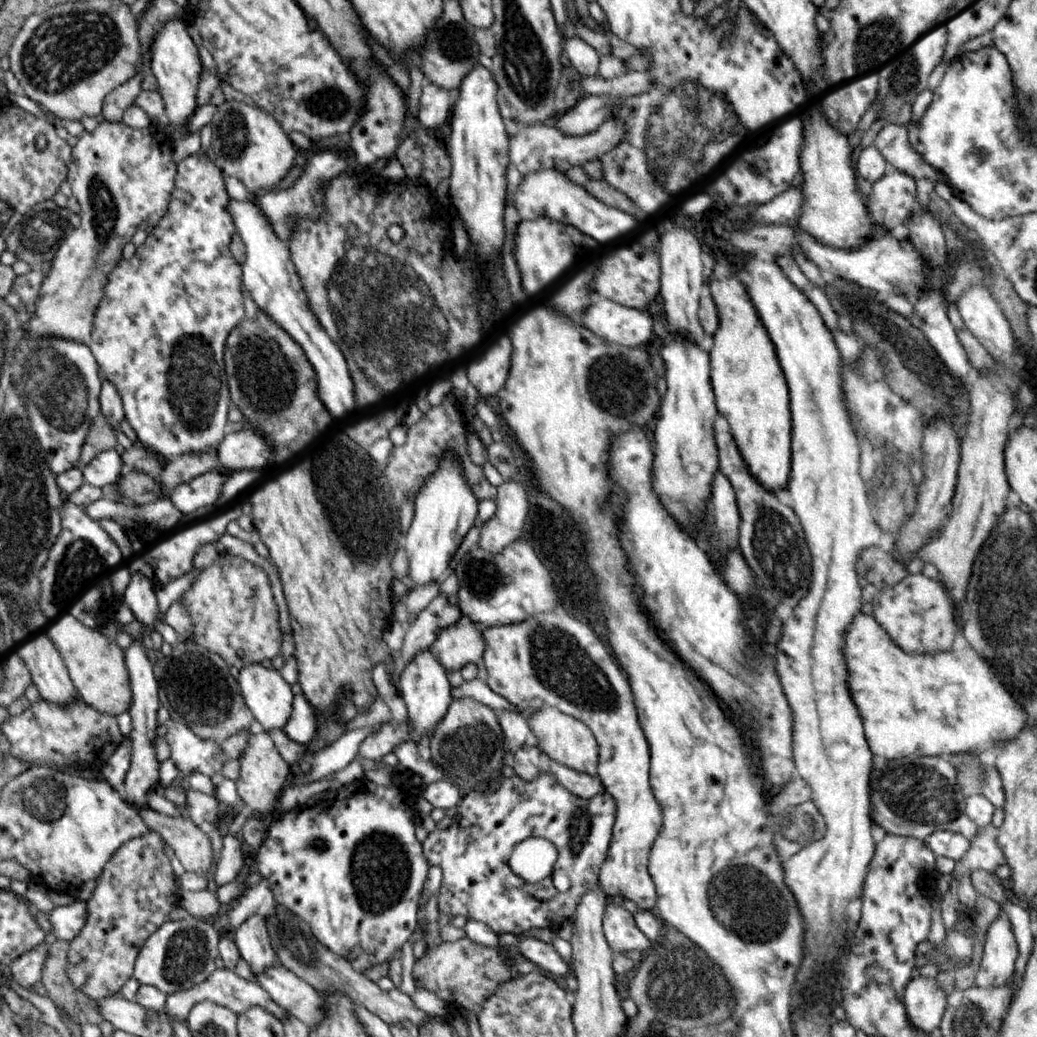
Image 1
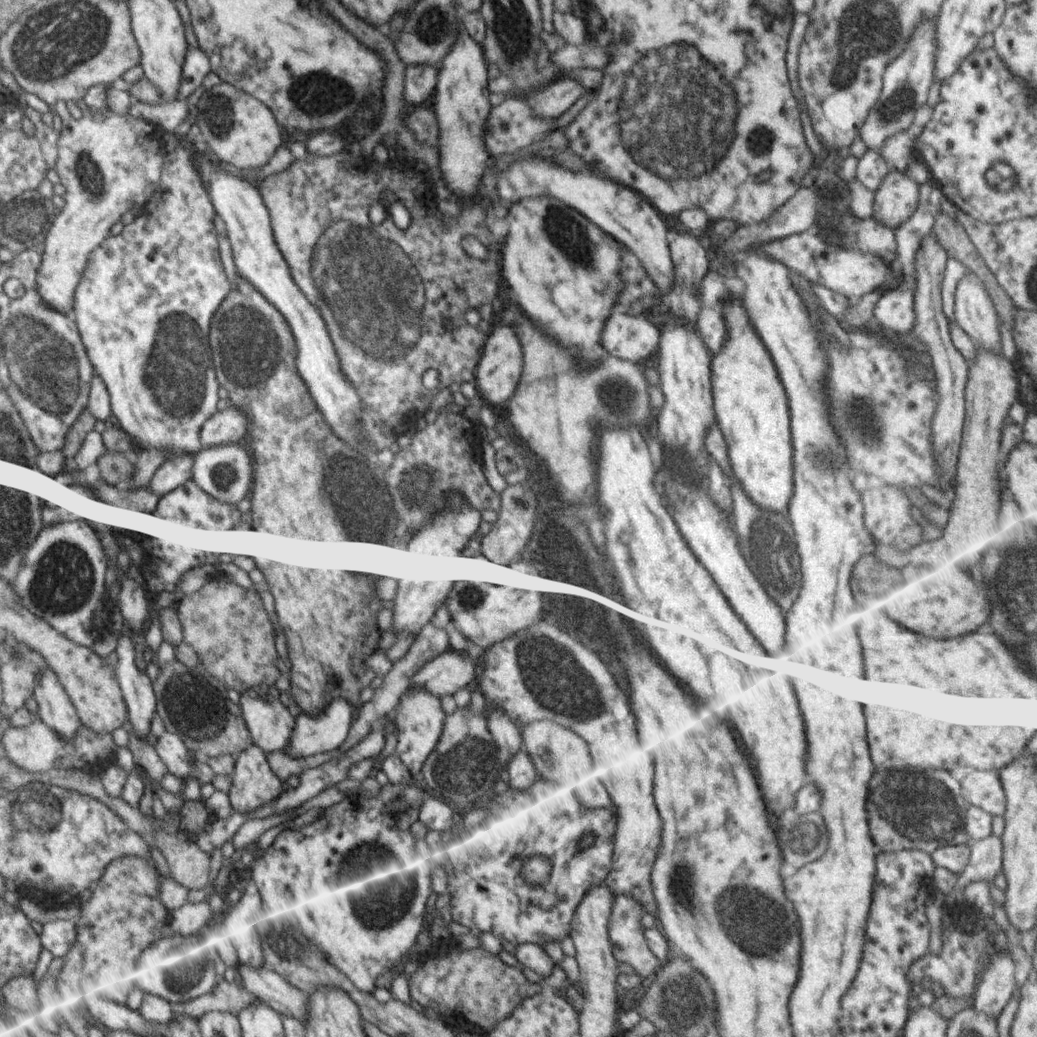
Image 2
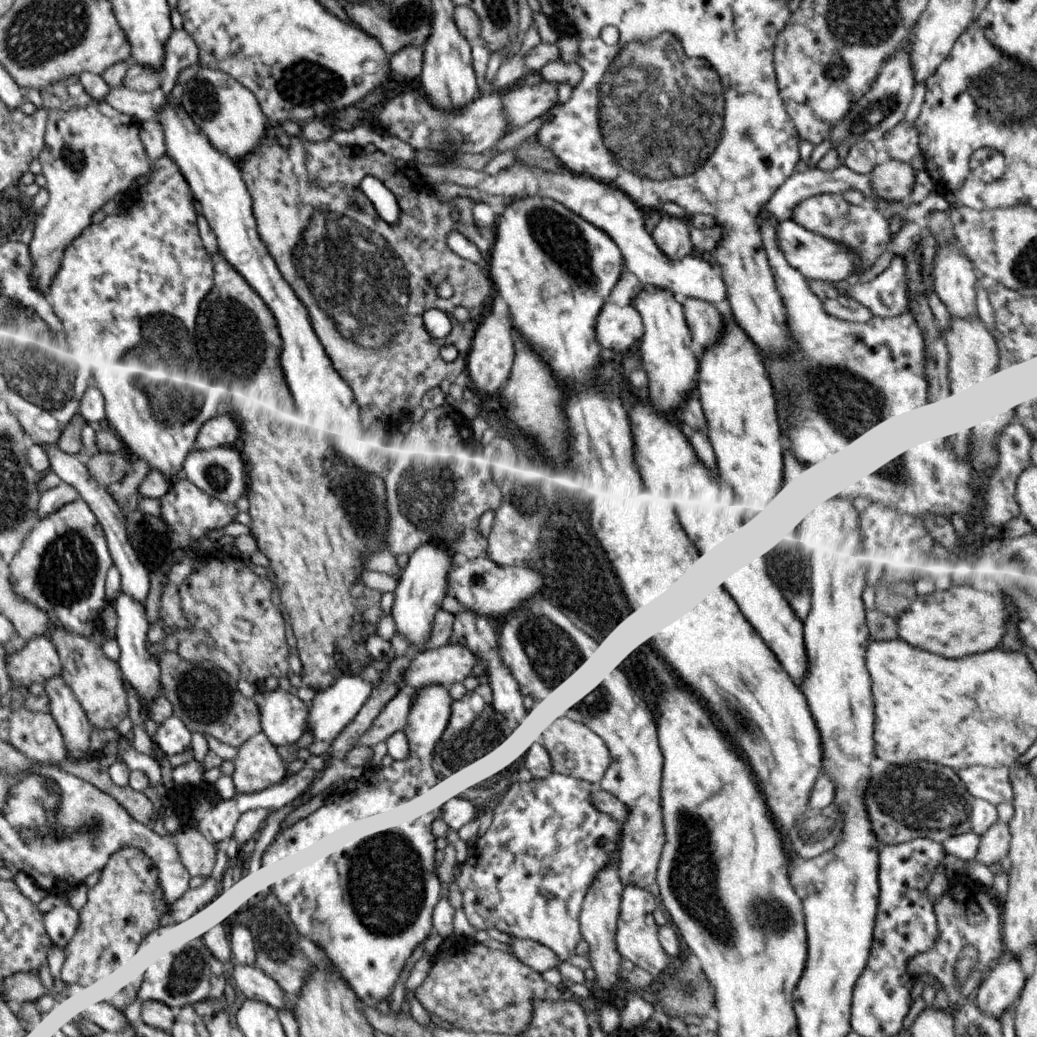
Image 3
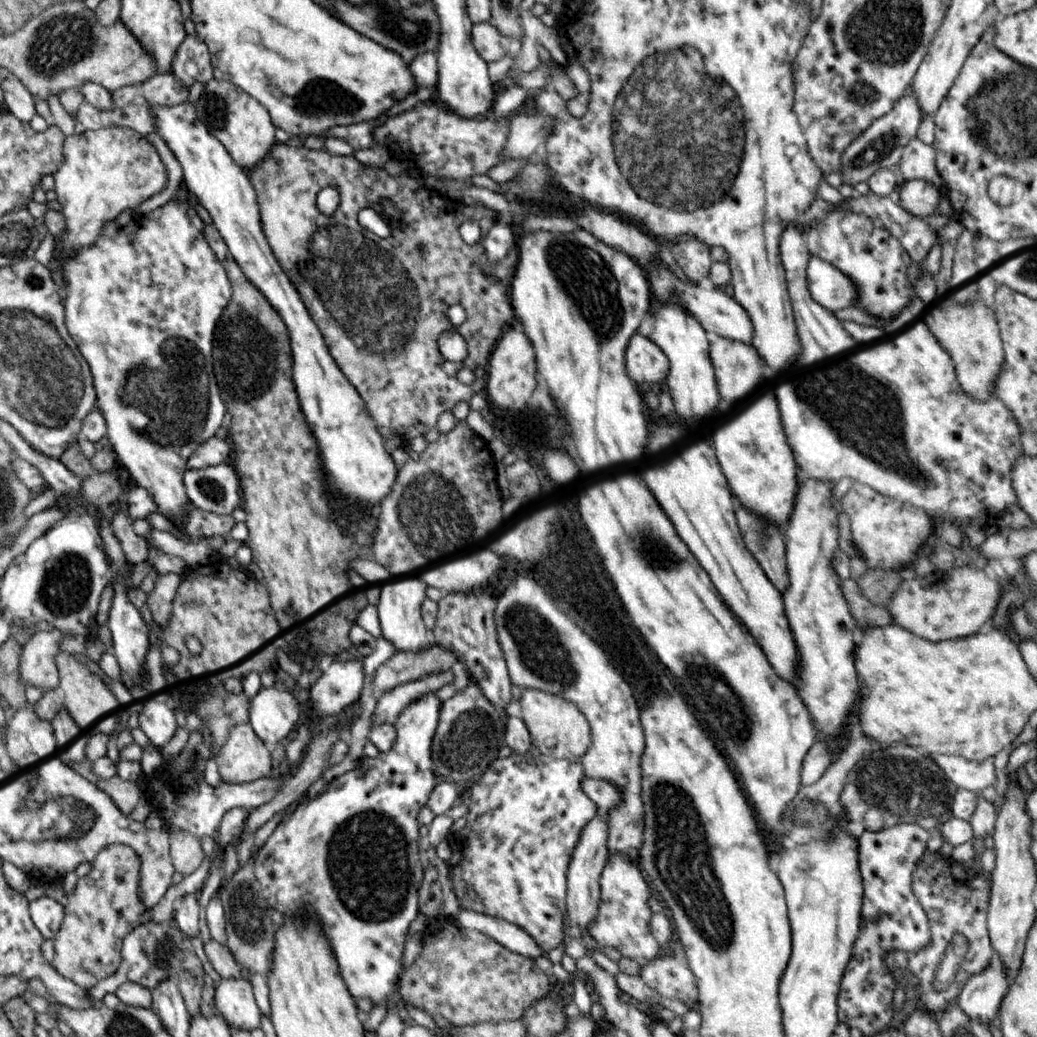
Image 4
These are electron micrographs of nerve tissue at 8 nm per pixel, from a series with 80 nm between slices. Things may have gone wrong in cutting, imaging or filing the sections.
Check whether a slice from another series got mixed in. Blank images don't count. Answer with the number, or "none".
none

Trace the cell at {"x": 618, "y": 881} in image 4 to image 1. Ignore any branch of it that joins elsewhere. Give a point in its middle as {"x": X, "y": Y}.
{"x": 619, "y": 928}

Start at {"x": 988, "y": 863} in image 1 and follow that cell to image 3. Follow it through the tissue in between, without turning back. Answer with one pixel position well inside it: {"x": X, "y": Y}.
{"x": 995, "y": 843}

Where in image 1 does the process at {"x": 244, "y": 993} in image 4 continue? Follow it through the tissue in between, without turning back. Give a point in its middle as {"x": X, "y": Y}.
{"x": 261, "y": 1036}

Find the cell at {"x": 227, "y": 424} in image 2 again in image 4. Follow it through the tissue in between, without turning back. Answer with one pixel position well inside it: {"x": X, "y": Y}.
{"x": 215, "y": 452}

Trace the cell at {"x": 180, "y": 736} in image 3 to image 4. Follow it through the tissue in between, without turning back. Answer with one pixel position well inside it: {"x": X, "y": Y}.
{"x": 158, "y": 722}

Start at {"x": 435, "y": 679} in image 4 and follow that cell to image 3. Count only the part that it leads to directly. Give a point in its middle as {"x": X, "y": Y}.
{"x": 392, "y": 719}

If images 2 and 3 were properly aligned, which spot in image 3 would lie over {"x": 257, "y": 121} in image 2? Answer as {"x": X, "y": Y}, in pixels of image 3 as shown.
{"x": 246, "y": 111}

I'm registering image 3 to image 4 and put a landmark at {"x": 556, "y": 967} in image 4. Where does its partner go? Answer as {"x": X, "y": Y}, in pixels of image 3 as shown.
{"x": 570, "y": 981}

